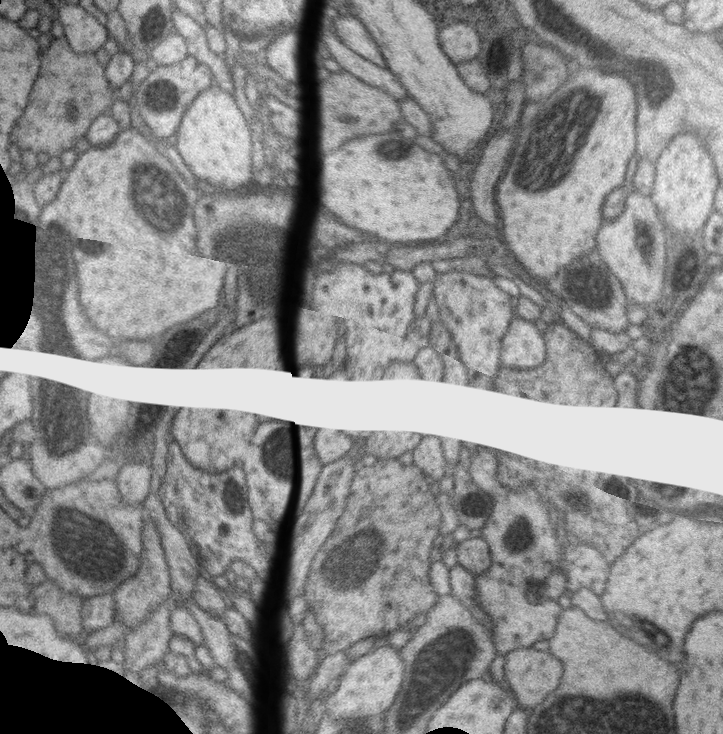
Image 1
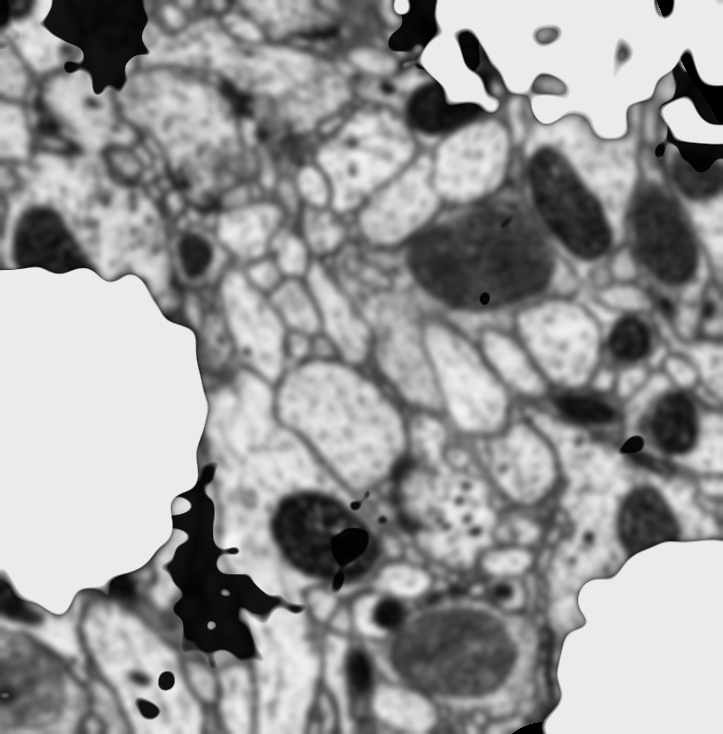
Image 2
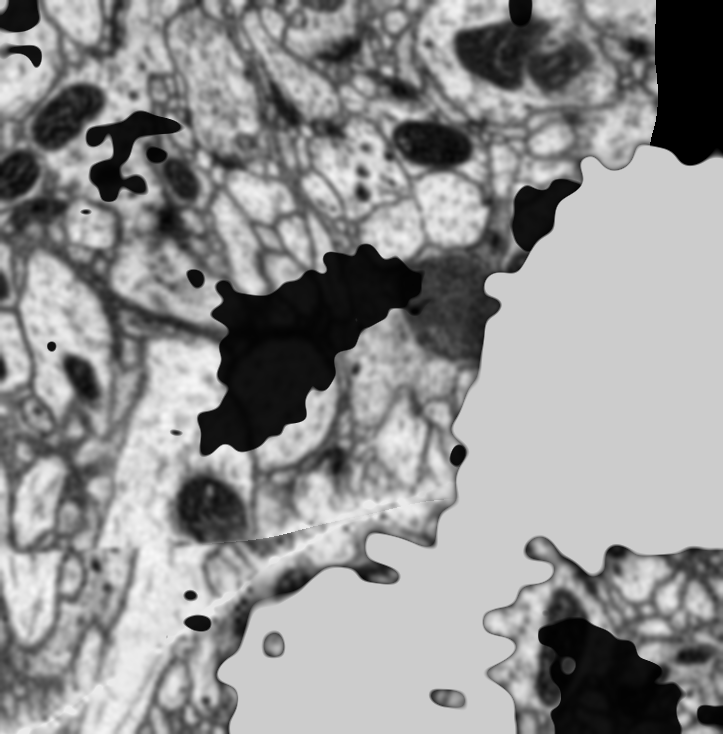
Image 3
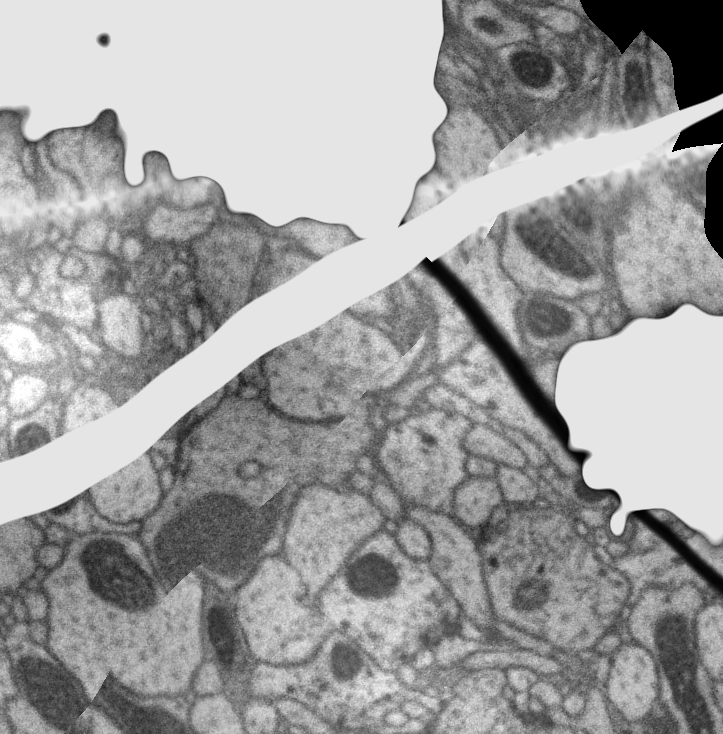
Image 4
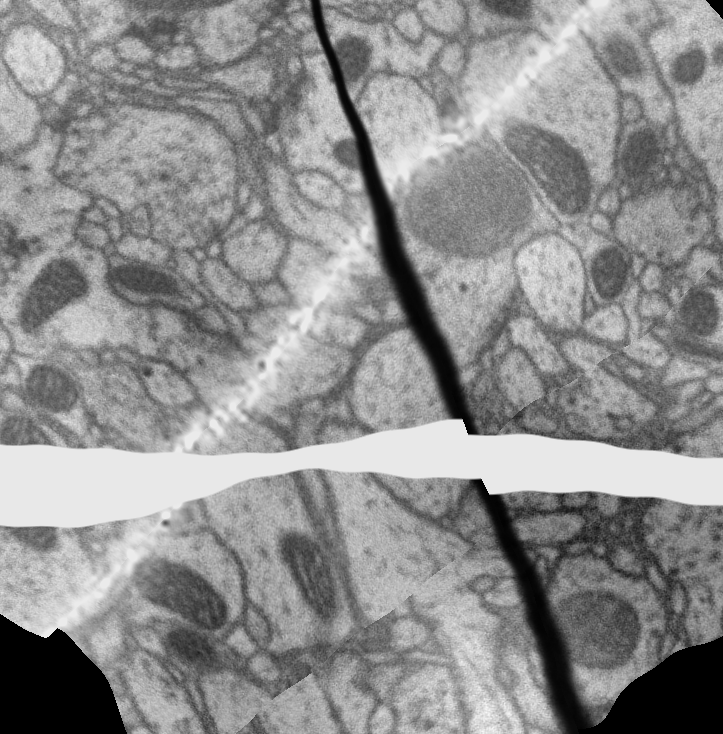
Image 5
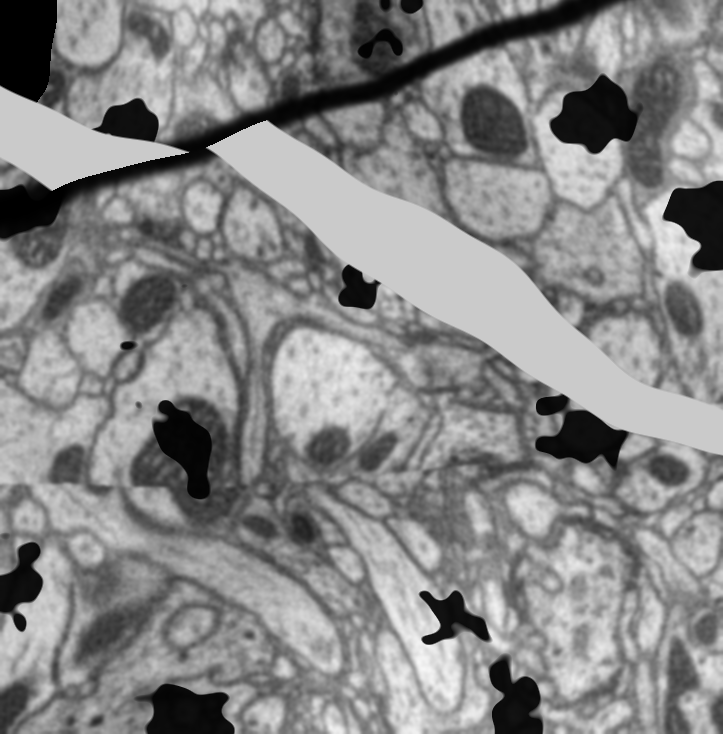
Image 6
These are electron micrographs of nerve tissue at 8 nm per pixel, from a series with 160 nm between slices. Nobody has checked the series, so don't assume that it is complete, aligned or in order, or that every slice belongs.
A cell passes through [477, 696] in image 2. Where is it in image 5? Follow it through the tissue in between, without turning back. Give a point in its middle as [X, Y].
[598, 634]

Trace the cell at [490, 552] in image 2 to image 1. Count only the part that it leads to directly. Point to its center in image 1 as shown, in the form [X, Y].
[376, 76]

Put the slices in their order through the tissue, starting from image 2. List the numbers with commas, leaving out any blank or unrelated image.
2, 3, 5, 4, 1, 6

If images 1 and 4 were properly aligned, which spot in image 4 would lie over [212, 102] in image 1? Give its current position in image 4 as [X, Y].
[80, 410]

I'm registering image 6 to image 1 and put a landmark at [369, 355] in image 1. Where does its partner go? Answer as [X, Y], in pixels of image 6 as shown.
[400, 155]

